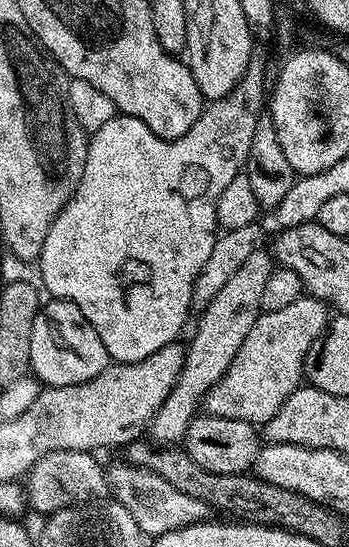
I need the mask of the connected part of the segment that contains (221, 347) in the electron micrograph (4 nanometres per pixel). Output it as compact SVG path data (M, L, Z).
M263 250L251 252L217 296L202 309L200 316L203 317L191 336L191 345L186 345L183 354L179 381L173 390L169 390L169 398L165 398L149 425L150 439L156 445L178 445L182 441L183 435L189 430L189 422L200 411L204 394L227 373L237 350L241 350L245 334L249 334L261 311L261 294L265 290L265 282L269 282L273 267L272 257L268 253L267 256Z

